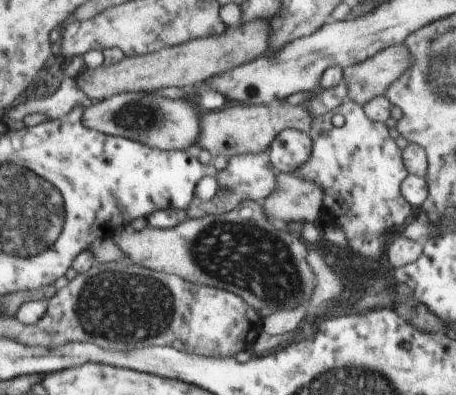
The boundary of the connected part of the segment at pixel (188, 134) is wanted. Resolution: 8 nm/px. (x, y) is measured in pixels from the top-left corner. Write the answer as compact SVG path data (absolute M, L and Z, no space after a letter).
M119 93L85 108L82 121L106 135L125 137L162 151L194 149L198 140L201 112L185 99L168 99L151 93Z

